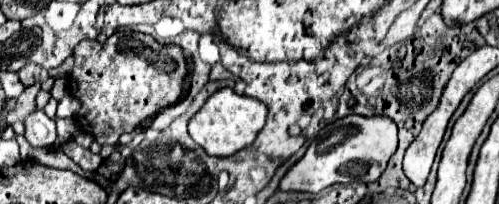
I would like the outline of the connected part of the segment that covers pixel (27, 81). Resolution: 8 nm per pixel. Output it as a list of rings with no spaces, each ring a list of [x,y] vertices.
[[[27,62],[27,64],[19,70],[19,78],[21,78],[21,82],[23,82],[25,86],[31,86],[31,84],[35,84],[39,72],[41,72],[41,66],[39,66],[39,64]]]

